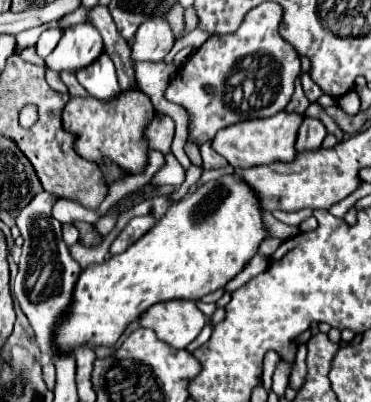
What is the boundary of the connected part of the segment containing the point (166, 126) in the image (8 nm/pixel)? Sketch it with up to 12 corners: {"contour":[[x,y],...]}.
{"contour":[[152,119],[146,131],[150,149],[168,155],[174,121]]}

